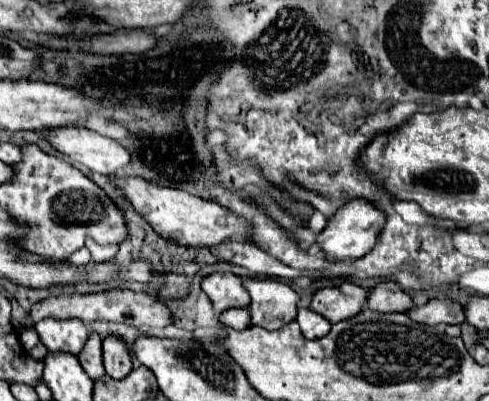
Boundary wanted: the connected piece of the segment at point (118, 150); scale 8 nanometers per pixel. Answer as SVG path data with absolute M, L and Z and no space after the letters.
M64 125L42 135L56 151L102 175L112 175L130 163L130 153L118 141L78 125Z

